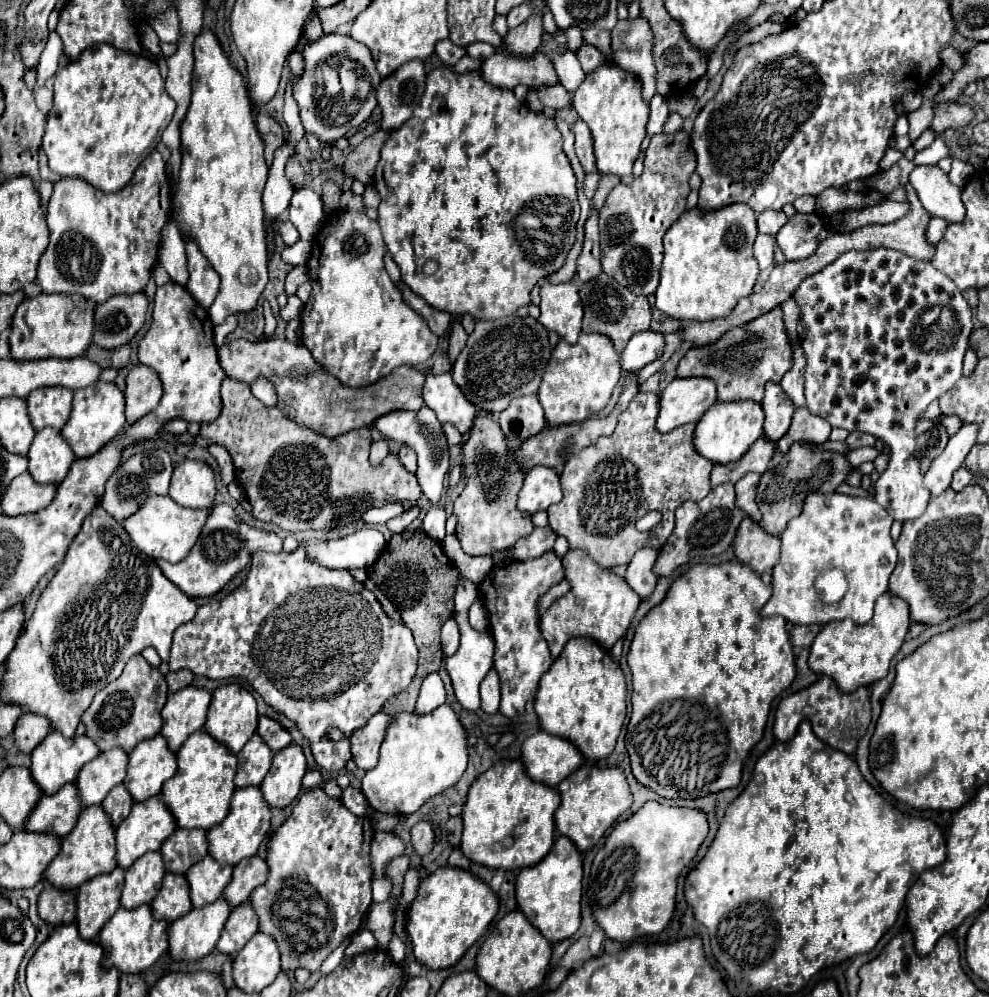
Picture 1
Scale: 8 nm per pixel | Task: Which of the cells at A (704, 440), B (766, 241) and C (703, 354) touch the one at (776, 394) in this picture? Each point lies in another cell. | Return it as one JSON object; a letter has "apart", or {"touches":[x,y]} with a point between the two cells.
{"A":{"touches":[764,418]},"B":"apart","C":{"touches":[764,388]}}

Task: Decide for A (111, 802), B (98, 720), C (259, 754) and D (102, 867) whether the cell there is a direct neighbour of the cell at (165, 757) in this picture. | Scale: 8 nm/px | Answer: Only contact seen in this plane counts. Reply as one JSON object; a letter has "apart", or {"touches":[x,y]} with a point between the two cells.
{"A":{"touches":[128,792]},"B":{"touches":[144,739]},"C":"apart","D":"apart"}

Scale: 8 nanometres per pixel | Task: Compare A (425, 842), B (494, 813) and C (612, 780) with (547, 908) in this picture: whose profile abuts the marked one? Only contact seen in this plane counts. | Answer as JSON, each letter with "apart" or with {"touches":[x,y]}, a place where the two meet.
{"A":"apart","B":{"touches":[540,859]},"C":{"touches":[571,841]}}

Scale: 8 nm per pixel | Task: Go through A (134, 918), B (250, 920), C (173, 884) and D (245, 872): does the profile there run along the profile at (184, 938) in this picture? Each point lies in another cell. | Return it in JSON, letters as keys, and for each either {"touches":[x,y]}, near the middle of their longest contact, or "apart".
{"A":{"touches":[167,939]},"B":{"touches":[222,927]},"C":{"touches":[181,916]},"D":{"touches":[227,901]}}

